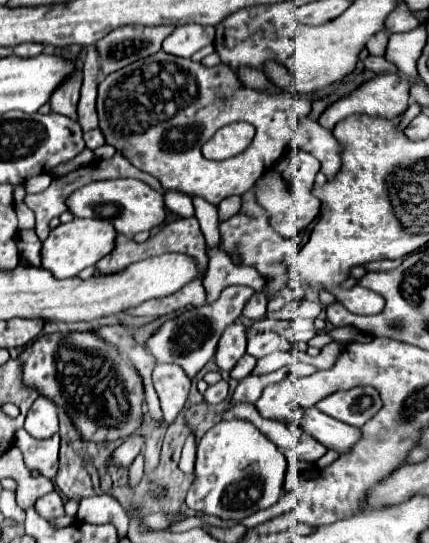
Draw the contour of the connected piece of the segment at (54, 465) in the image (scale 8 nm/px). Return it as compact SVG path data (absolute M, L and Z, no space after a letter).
M20 429L16 433L16 445L22 449L28 469L34 469L44 477L54 479L58 471L58 445L60 445L58 435L44 441L36 441L24 429Z

